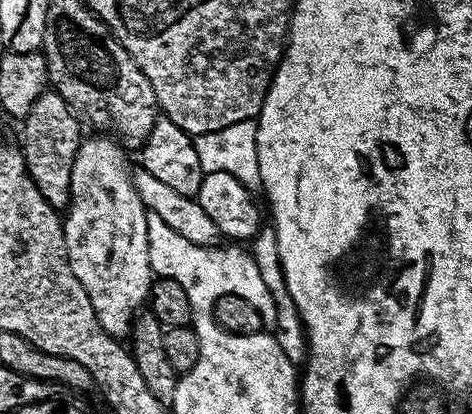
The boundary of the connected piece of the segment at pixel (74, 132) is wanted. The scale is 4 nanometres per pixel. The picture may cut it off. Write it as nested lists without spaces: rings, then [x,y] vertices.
[[[47,89],[36,101],[36,105],[32,105],[21,127],[20,150],[26,158],[26,168],[36,189],[40,189],[44,201],[48,201],[48,205],[52,205],[55,209],[69,207],[72,165],[76,159],[78,144],[84,138],[78,116],[66,104],[64,97],[60,97],[53,89]]]

